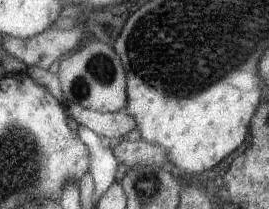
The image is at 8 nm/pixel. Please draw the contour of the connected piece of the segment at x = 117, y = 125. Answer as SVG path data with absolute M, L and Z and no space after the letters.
M68 104L67 112L79 127L85 126L99 137L124 138L127 132L135 128L134 119L123 110L111 113L98 112L82 108L77 104Z

